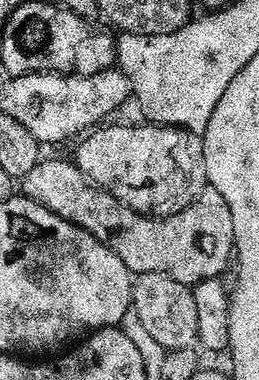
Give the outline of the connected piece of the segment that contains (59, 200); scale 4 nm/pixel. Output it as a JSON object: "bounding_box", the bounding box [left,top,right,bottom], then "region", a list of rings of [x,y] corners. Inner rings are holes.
{"bounding_box":[21,161,233,288],"region":[[[74,161],[32,165],[21,178],[21,184],[24,197],[40,202],[49,212],[92,234],[123,261],[132,275],[160,274],[194,288],[199,282],[220,277],[227,261],[232,261],[233,216],[229,204],[225,204],[216,190],[208,189],[200,198],[198,195],[180,214],[156,220],[135,213],[107,191],[88,182]]]}

